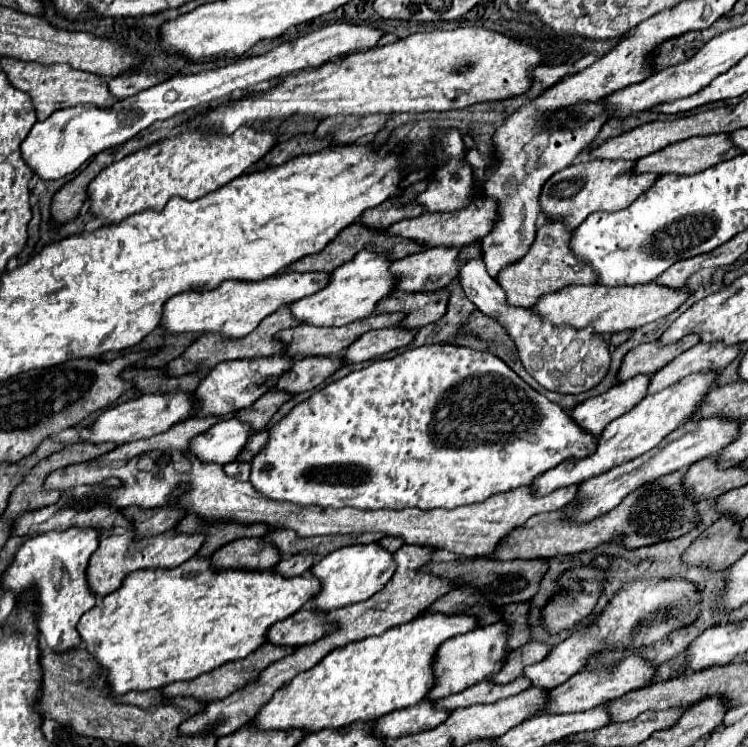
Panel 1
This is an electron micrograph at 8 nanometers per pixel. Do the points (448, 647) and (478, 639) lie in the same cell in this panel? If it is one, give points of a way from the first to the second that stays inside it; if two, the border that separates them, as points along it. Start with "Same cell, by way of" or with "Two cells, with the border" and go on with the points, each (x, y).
Same cell, by way of (463, 640)

